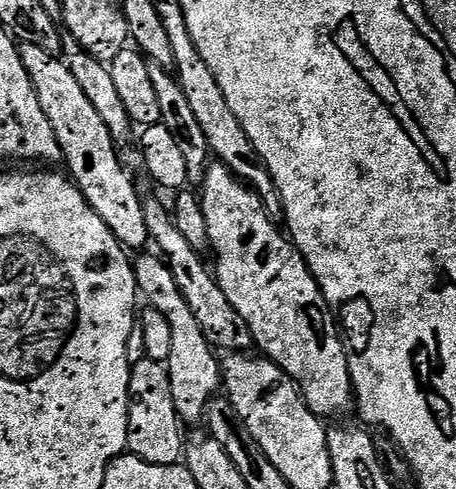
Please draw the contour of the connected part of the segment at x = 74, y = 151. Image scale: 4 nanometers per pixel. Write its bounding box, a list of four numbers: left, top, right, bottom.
[20,44,151,250]

